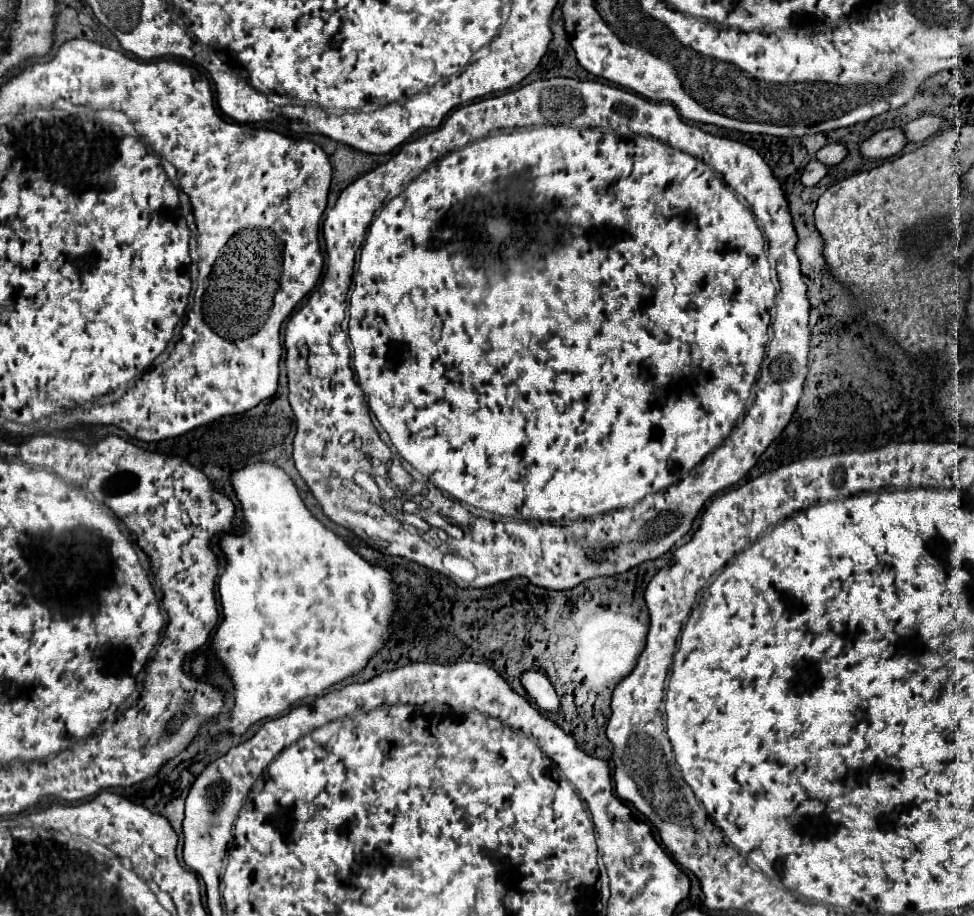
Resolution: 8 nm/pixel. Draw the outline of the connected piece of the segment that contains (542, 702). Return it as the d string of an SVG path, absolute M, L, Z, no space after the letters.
M524 672L522 674L522 686L536 700L536 704L542 710L546 710L546 712L558 712L560 710L560 698L544 674Z

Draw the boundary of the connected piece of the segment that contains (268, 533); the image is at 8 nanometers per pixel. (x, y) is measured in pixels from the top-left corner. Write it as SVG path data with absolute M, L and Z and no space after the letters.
M266 462L250 464L232 474L232 486L246 518L246 532L242 536L226 534L220 540L228 564L220 576L224 618L216 630L212 652L234 680L236 704L230 728L242 734L254 722L284 714L298 700L318 696L332 684L360 672L388 640L388 622L396 612L396 602L390 574L368 564L342 538L312 518L284 470Z

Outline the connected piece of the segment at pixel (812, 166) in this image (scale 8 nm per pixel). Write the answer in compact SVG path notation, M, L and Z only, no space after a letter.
M810 160L808 166L804 168L804 174L802 174L800 182L802 182L804 186L814 186L814 184L818 184L818 182L826 176L826 172L828 172L828 168L826 168L822 162Z

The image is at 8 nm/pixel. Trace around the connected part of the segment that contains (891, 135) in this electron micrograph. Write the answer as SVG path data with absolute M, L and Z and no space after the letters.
M890 128L890 130L880 130L872 138L868 138L860 146L860 152L862 156L868 156L868 158L888 158L902 152L906 144L908 140L902 128Z

